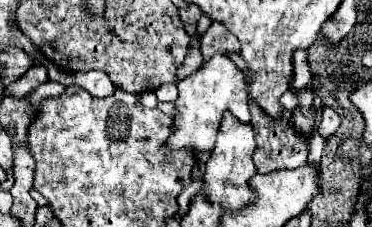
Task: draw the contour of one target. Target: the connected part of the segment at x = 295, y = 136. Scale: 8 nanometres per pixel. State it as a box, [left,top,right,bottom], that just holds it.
[250,101,309,173]

